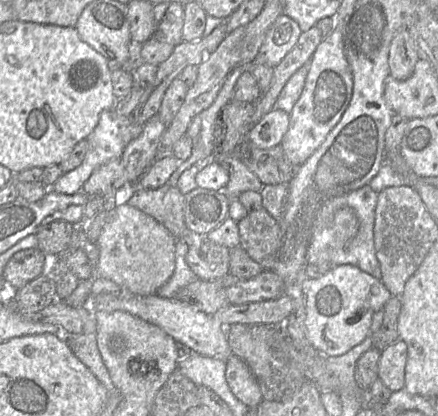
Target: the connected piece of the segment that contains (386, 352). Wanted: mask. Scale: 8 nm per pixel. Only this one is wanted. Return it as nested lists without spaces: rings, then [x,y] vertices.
[[[398,339],[381,351],[378,378],[392,392],[399,391],[405,386],[407,356],[407,344],[401,339]]]

